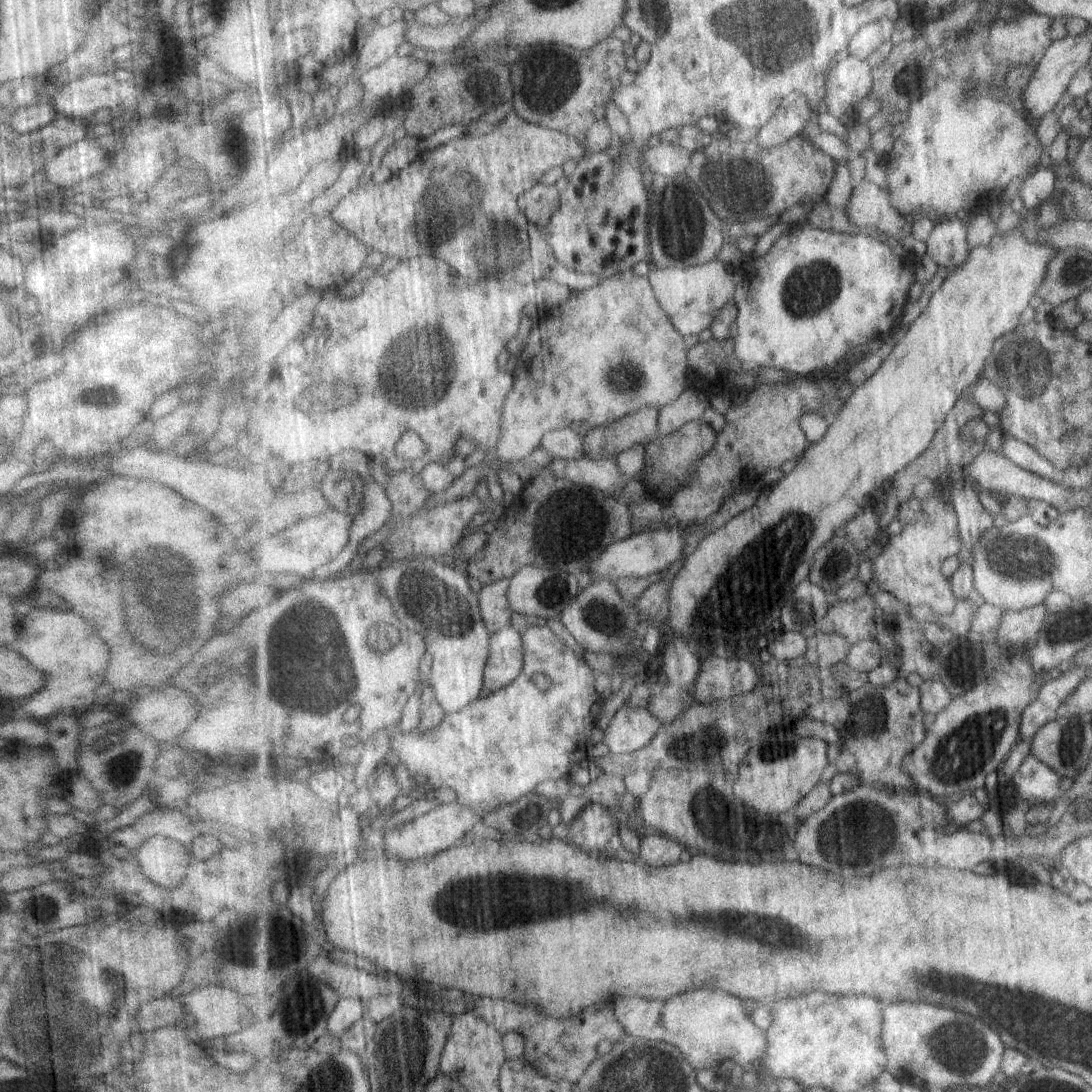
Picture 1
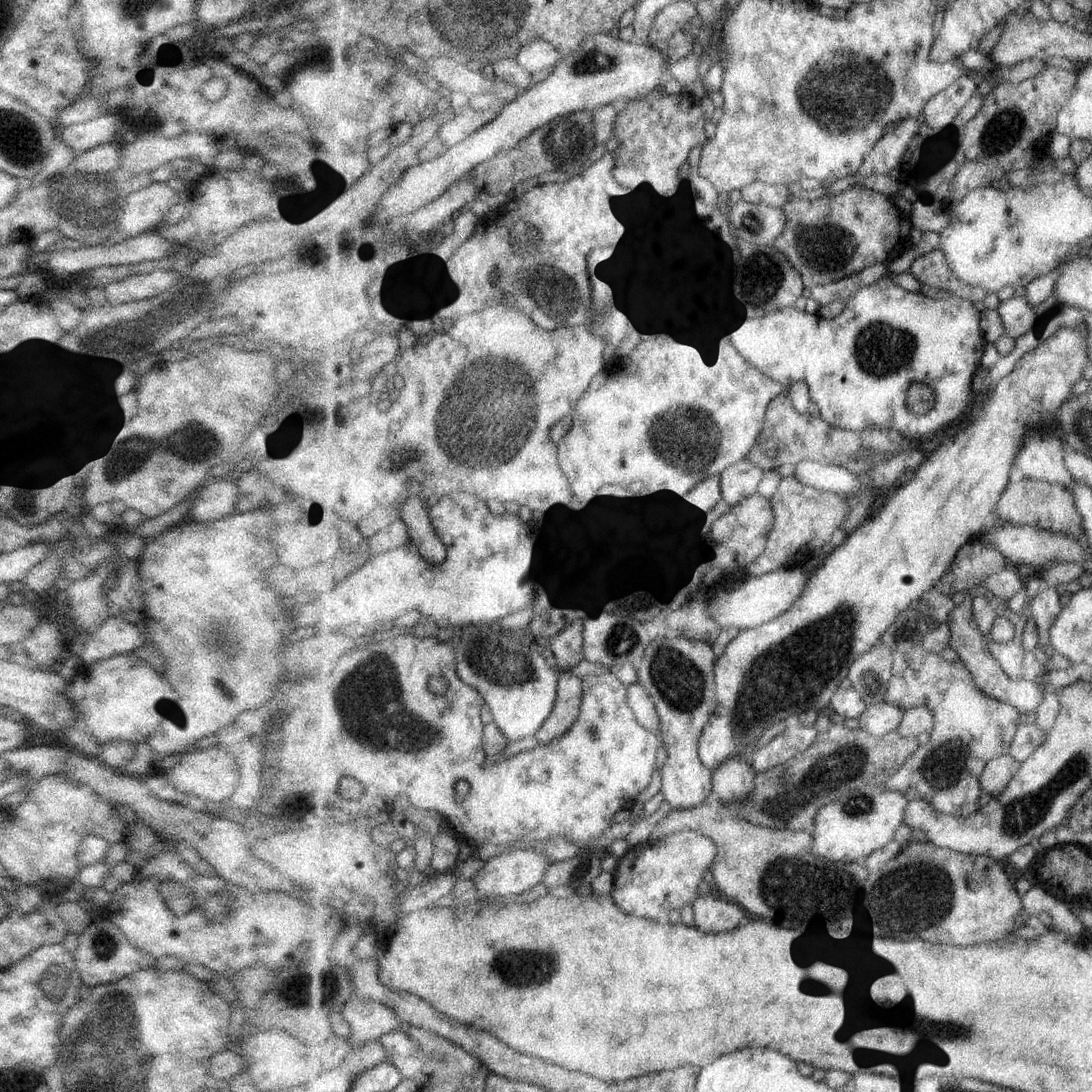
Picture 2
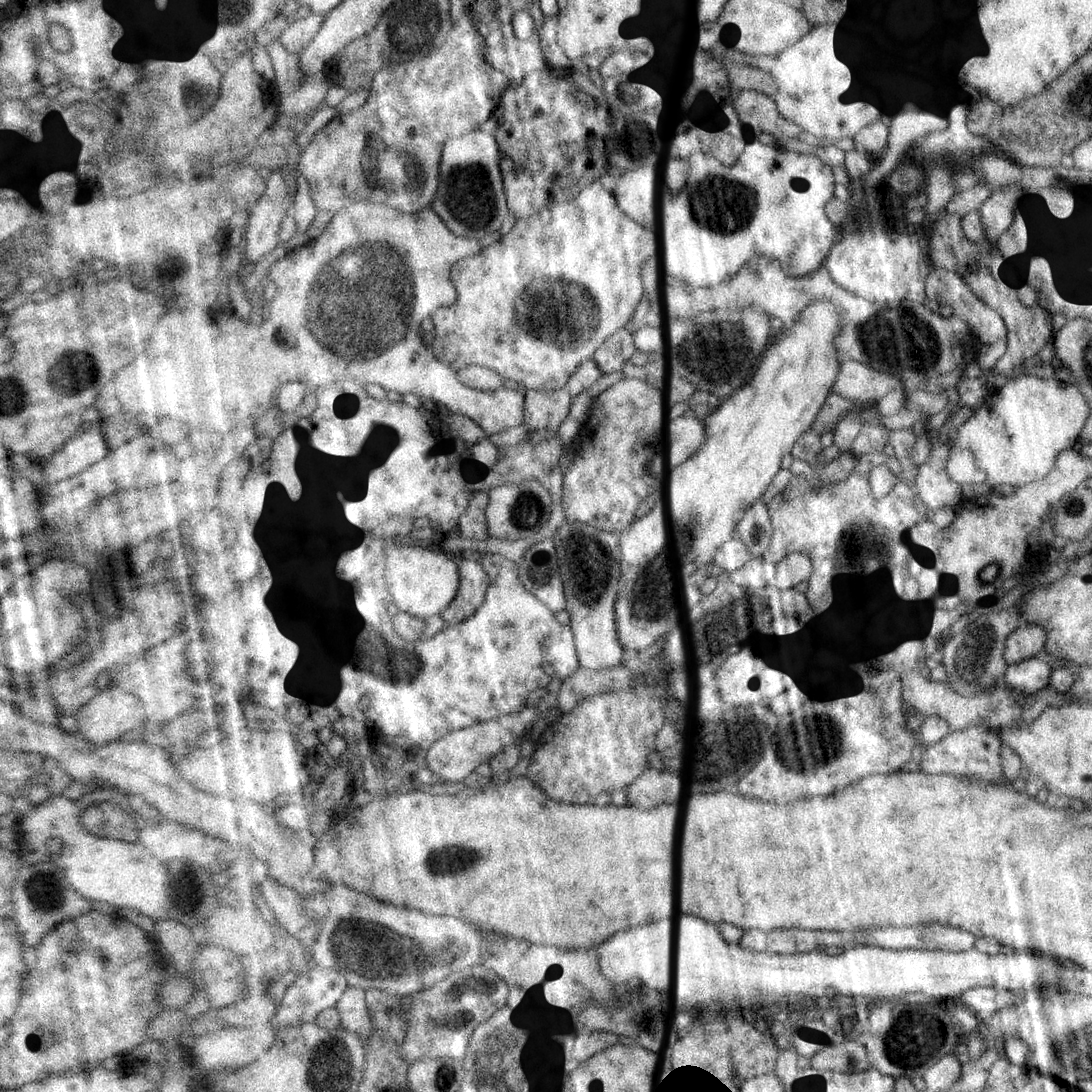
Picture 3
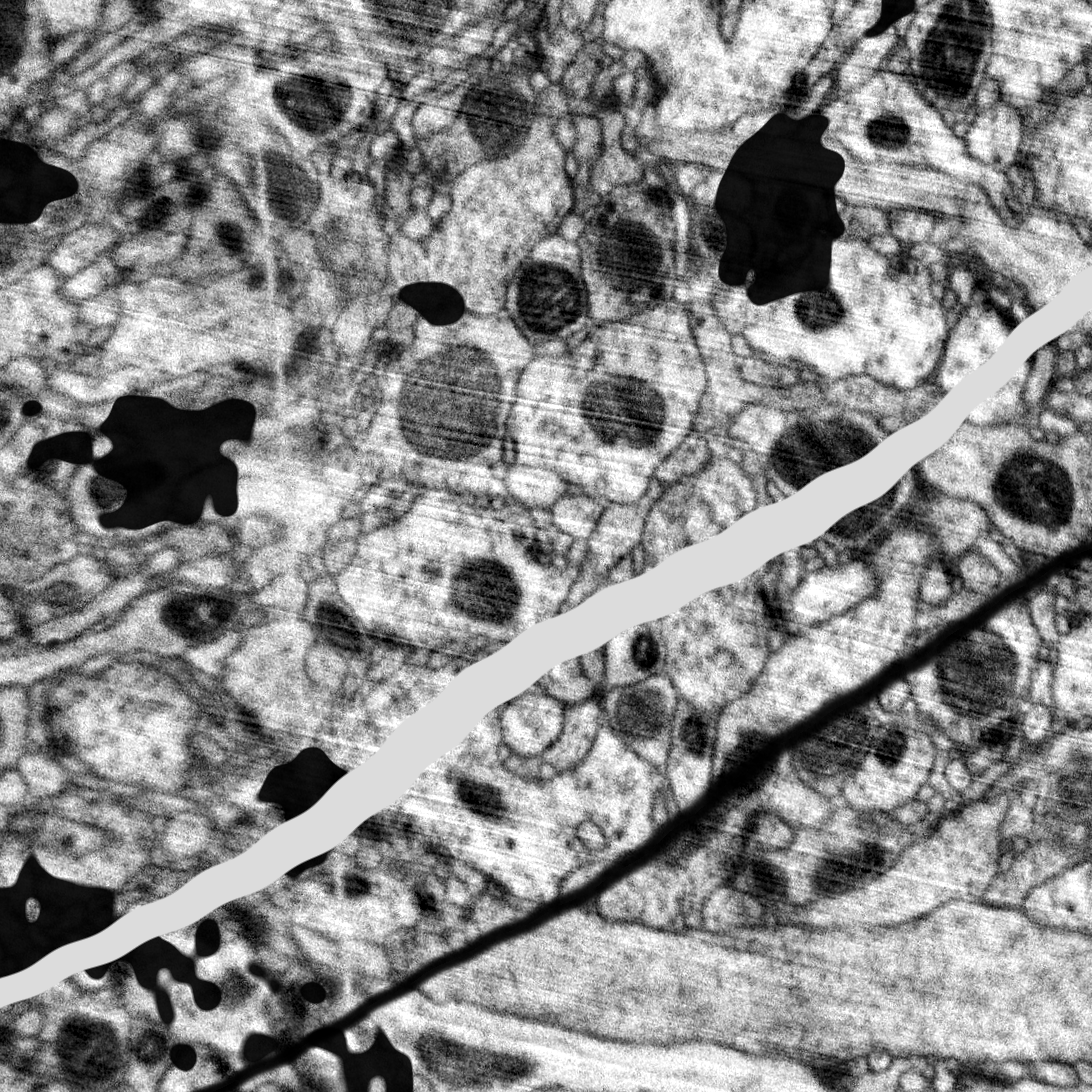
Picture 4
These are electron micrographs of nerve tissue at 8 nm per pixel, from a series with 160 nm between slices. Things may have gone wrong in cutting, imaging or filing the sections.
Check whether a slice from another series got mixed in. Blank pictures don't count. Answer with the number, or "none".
none

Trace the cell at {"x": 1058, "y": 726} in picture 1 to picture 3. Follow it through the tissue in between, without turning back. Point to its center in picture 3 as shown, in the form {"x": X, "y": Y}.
{"x": 1024, "y": 644}

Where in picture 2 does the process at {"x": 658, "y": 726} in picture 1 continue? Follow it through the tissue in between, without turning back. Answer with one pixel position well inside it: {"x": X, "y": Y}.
{"x": 679, "y": 674}

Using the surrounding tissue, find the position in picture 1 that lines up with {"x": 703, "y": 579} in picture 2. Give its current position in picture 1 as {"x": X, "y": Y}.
{"x": 640, "y": 521}

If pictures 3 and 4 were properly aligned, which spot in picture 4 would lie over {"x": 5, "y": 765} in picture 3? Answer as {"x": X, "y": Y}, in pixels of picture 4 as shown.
{"x": 90, "y": 869}

